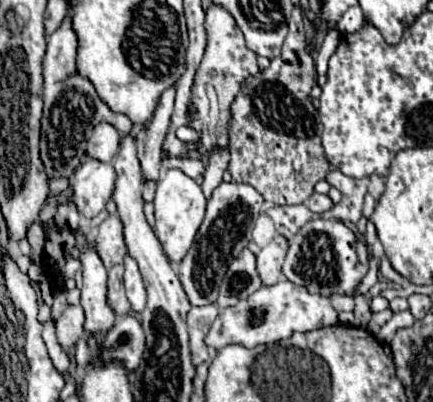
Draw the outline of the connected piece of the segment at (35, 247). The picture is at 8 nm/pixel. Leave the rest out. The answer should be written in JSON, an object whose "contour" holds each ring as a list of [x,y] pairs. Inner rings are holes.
{"contour":[[[34,221],[34,223],[28,227],[26,239],[28,239],[30,247],[32,247],[32,259],[34,259],[34,263],[40,265],[42,259],[44,259],[44,239],[46,239],[46,235],[44,235],[44,229],[40,227],[38,221]]]}

